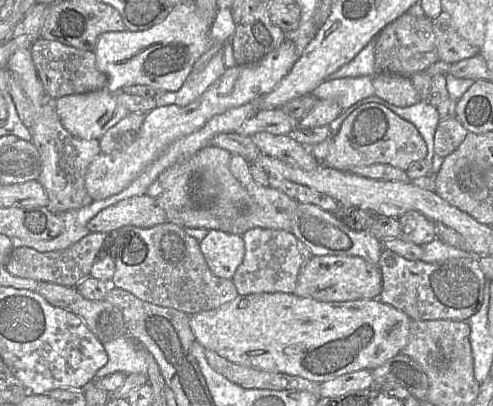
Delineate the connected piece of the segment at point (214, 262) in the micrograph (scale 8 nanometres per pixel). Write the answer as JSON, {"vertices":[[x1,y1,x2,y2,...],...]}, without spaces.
{"vertices":[[209,230,199,244,212,273,219,278,232,280,245,255,242,236,220,230]]}

